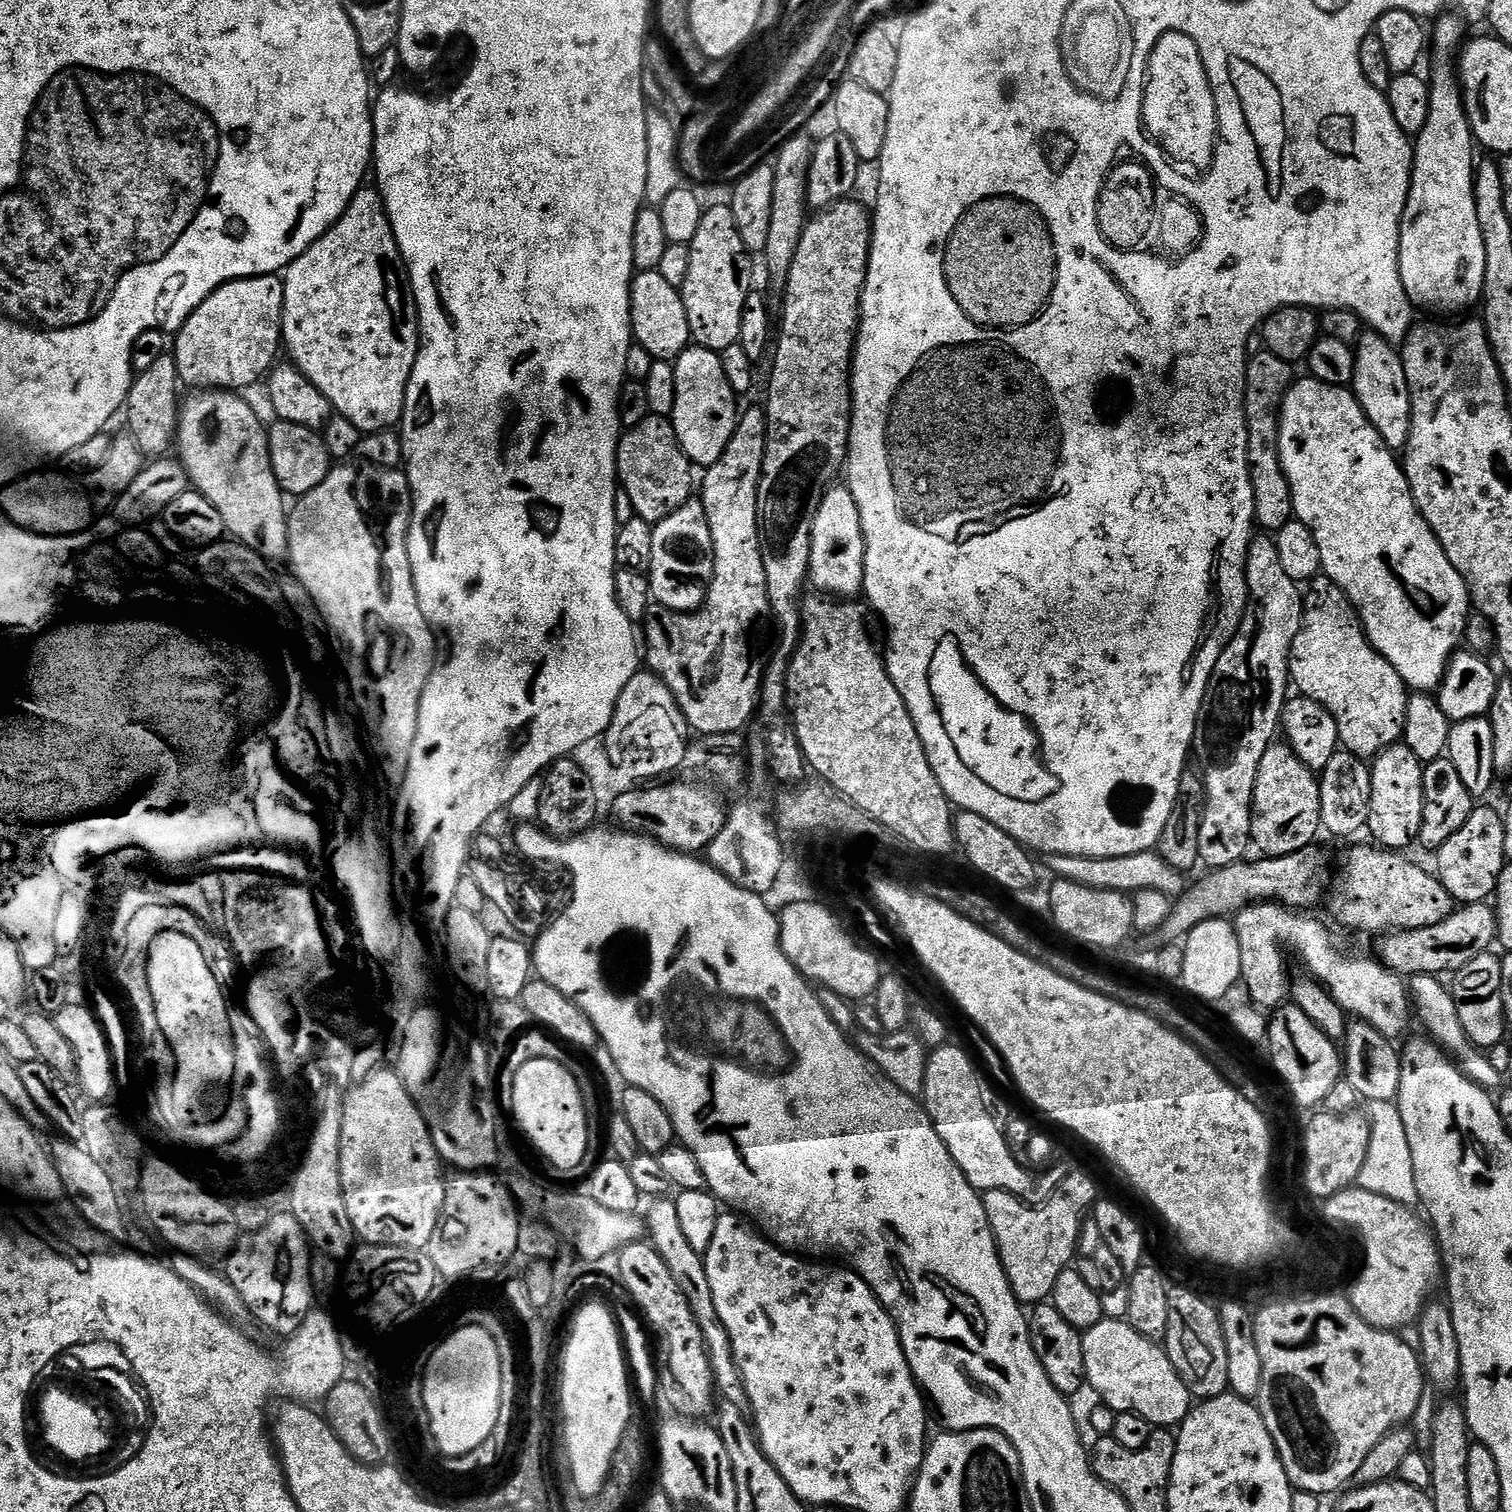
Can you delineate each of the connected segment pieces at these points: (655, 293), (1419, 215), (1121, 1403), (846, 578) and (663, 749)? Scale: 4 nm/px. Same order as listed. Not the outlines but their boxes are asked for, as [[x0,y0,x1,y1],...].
[[630,270,690,361],[1400,14,1486,312],[1083,1319,1194,1430],[808,482,866,598],[604,670,690,784]]

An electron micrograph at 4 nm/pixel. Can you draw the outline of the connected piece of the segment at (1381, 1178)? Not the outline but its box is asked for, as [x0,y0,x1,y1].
[1359,1102,1420,1205]

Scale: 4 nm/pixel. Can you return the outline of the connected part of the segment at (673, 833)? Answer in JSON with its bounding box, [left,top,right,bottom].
[615,784,729,854]

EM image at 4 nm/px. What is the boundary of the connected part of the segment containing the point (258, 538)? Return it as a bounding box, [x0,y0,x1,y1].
[178,390,289,561]

